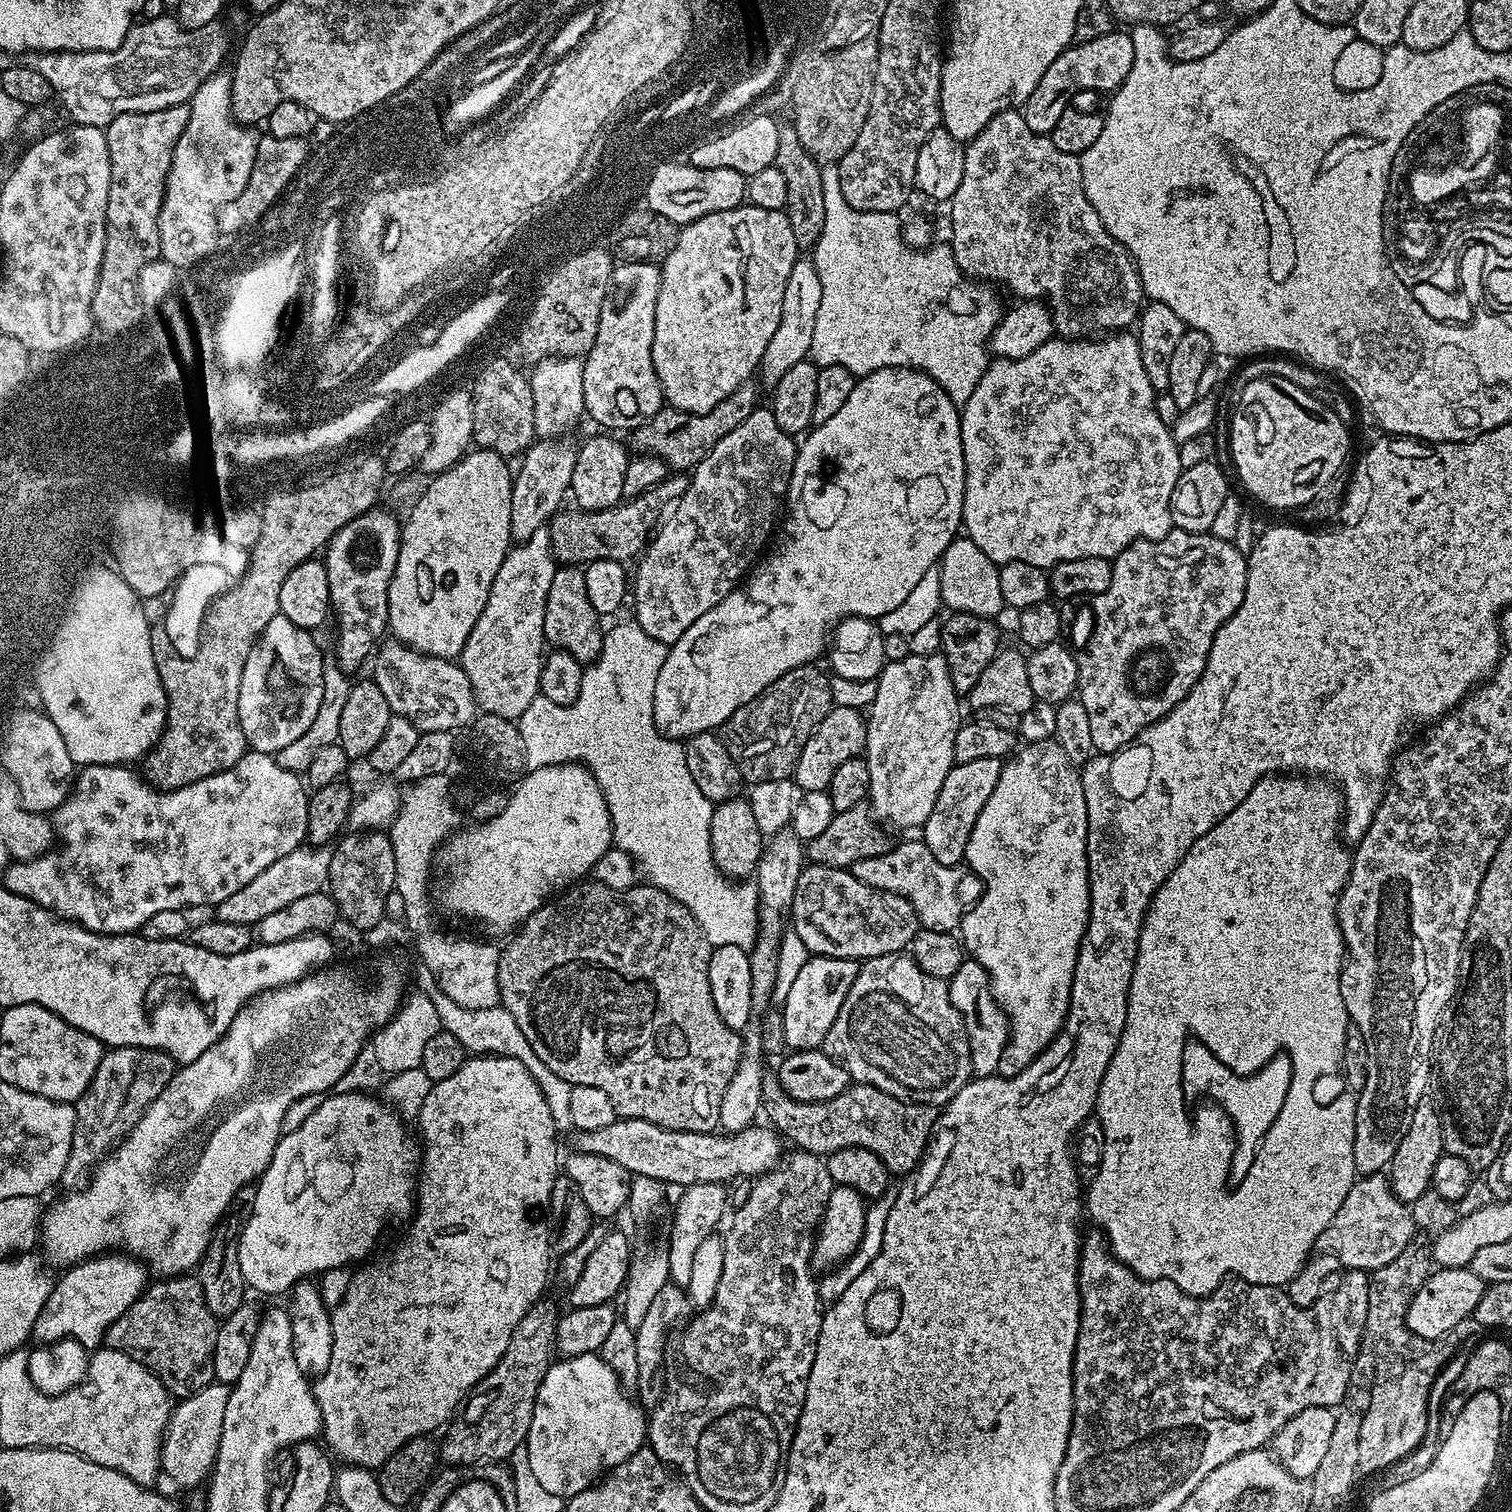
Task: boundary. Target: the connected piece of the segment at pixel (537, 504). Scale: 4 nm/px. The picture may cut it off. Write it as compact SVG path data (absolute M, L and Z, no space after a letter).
M540 438L528 445L523 453L520 469L512 477L510 526L513 541L527 540L534 530L543 528L549 519L561 511L572 486L572 471L576 461L577 445L567 444L564 438Z

